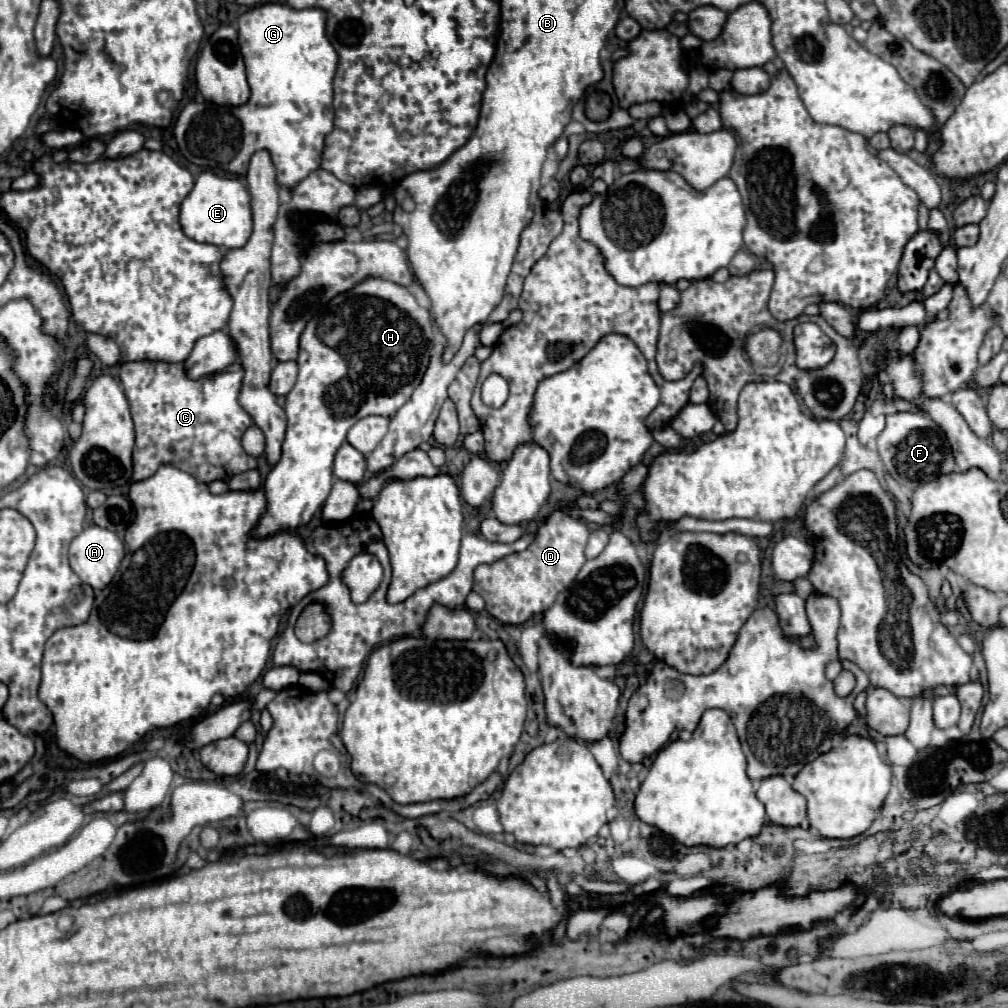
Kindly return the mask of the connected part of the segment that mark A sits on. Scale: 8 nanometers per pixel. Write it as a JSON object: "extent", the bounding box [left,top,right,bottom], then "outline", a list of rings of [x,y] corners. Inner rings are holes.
{"extent":[69,526,125,588],"outline":[[[87,526],[69,548],[69,562],[75,574],[93,588],[105,588],[121,566],[125,546],[119,536],[99,526]]]}

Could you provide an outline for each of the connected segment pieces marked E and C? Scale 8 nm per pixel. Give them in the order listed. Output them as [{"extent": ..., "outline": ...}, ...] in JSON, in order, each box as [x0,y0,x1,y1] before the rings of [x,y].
[{"extent":[181,172,253,248],"outline":[[[203,172],[181,204],[181,226],[185,234],[197,242],[241,248],[249,240],[253,228],[251,196],[247,186],[241,178],[225,178],[215,172]]]},{"extent":[121,362,257,482],"outline":[[[123,362],[121,364],[121,384],[123,392],[131,406],[131,416],[135,424],[135,448],[133,448],[133,476],[131,480],[145,480],[155,474],[157,466],[171,464],[177,466],[199,482],[213,482],[223,480],[229,482],[231,476],[257,468],[257,460],[249,456],[241,446],[243,432],[253,424],[251,416],[241,408],[237,396],[243,384],[243,366],[239,362],[227,366],[225,370],[203,376],[199,380],[191,380],[183,368],[183,362],[169,364],[169,362]]]}]

